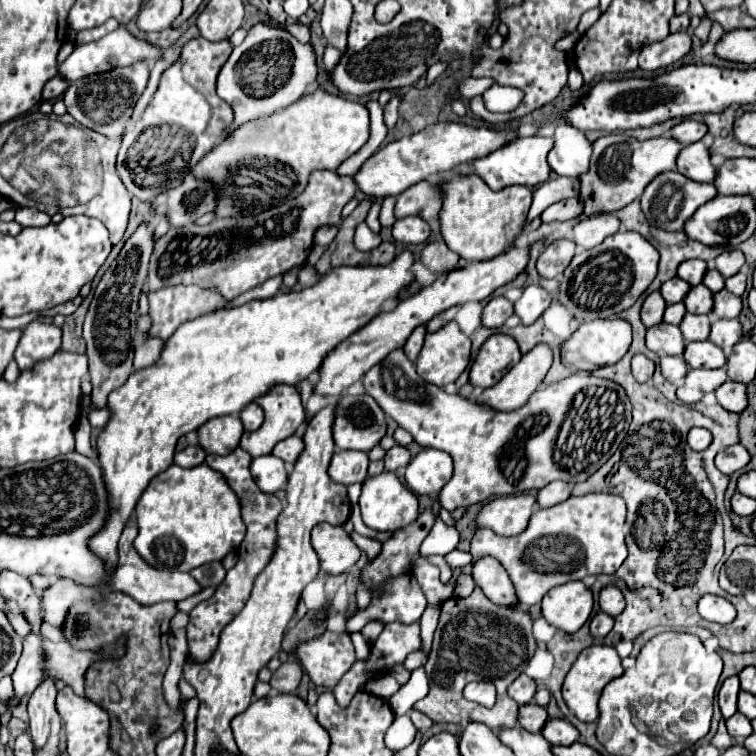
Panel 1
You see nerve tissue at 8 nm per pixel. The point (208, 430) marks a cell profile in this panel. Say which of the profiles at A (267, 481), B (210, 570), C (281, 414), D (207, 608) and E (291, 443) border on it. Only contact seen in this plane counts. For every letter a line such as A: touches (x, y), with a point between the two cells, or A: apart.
A: apart
B: apart
C: touches (240, 438)
D: touches (222, 455)
E: apart

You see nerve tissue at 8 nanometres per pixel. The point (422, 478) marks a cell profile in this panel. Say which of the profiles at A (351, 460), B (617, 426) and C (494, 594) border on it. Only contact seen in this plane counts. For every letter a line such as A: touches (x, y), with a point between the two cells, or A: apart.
A: apart
B: touches (452, 463)
C: apart

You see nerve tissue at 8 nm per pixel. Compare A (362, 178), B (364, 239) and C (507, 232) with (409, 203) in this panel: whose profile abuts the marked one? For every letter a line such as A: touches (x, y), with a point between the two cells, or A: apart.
A: touches (416, 183)
B: apart
C: touches (442, 200)

